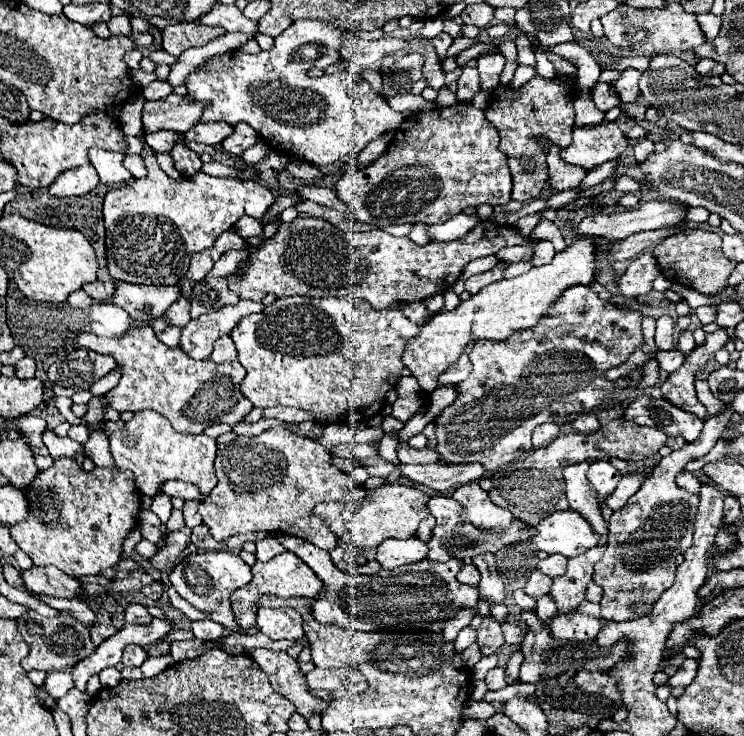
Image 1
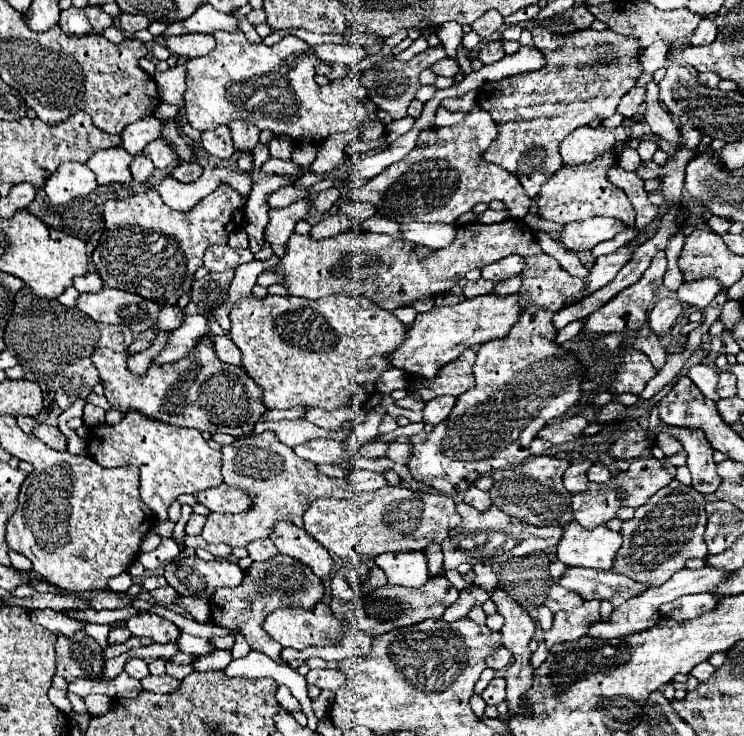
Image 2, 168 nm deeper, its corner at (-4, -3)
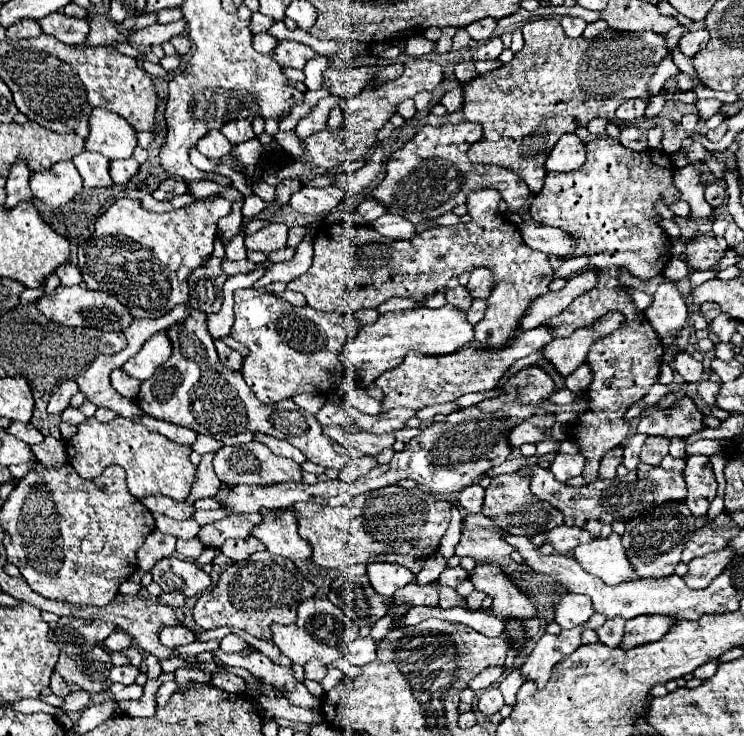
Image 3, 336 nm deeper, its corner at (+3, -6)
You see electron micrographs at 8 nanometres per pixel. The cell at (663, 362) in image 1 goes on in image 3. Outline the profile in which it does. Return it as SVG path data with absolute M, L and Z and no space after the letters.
M680 352L674 360L674 368L678 370L678 374L688 382L688 384L694 384L694 382L700 382L704 370L702 370L702 362L698 362L696 358L692 358L690 354L686 352Z

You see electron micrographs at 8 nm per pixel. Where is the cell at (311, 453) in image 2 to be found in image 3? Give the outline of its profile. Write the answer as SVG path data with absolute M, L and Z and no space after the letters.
M256 434L256 440L260 440L262 444L266 444L276 456L290 458L290 460L294 460L294 462L298 462L298 464L306 462L304 454L300 454L300 450L294 448L292 444L288 444L288 442L280 442L280 440L276 440L276 438L268 438L266 434Z

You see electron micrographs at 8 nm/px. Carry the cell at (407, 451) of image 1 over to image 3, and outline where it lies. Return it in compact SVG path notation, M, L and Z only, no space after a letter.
M340 426L324 428L324 430L328 432L330 438L344 444L346 448L356 448L368 456L378 456L382 450L392 448L392 444L394 444L394 436L390 436L390 434L374 436L374 434L366 434L366 432L346 432Z

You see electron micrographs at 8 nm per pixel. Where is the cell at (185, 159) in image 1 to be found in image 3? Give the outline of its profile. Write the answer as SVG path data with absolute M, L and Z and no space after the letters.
M166 178L164 182L160 182L160 186L154 190L154 198L156 200L170 200L174 196L180 196L180 194L186 194L188 190L188 184L184 180L176 180L176 178Z

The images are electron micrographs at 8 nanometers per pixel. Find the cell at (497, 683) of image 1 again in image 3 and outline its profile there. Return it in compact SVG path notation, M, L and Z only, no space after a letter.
M490 686L486 688L480 698L478 698L478 710L484 714L484 716L490 716L494 712L498 712L502 706L504 706L504 698L502 698L502 692L498 690L498 686Z

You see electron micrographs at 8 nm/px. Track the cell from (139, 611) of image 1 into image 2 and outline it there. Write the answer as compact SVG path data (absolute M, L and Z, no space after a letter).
M139 613L127 619L127 629L137 637L151 637L155 643L175 643L181 635L179 627L159 615Z

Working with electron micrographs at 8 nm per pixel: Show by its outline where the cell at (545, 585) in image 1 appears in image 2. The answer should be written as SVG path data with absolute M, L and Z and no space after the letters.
M551 585L549 589L549 597L545 601L545 605L557 613L557 611L569 611L579 607L579 603L583 603L583 597L577 591L567 591L561 585Z

